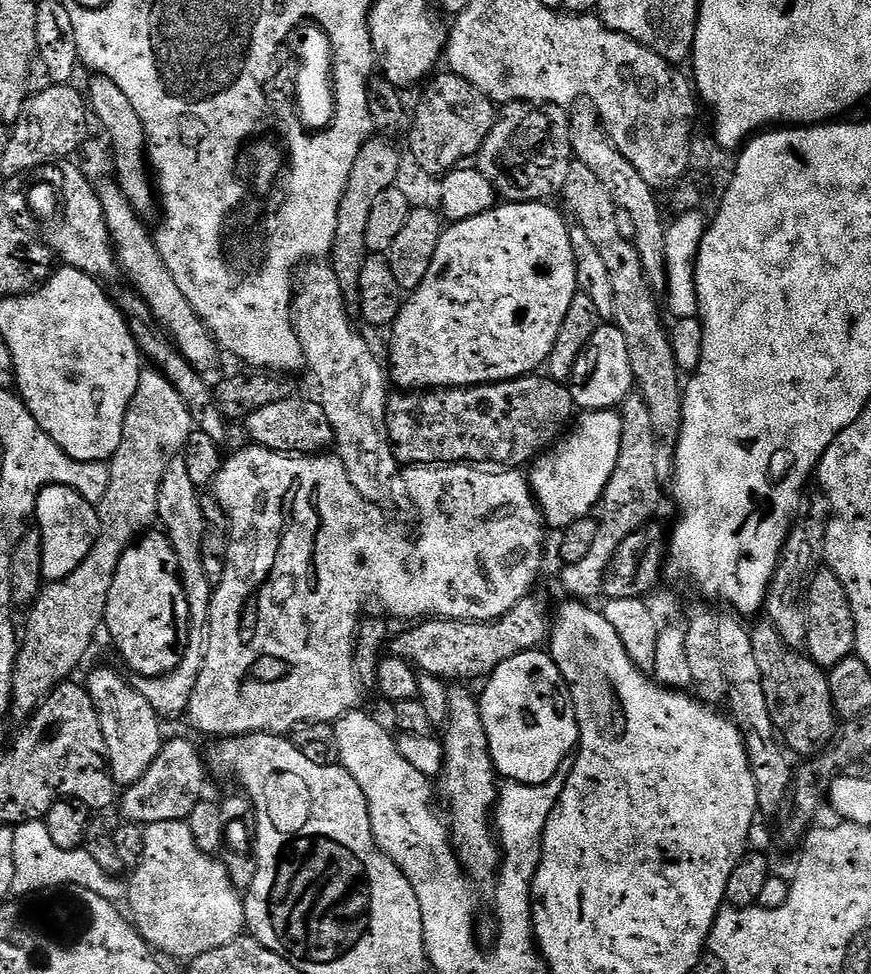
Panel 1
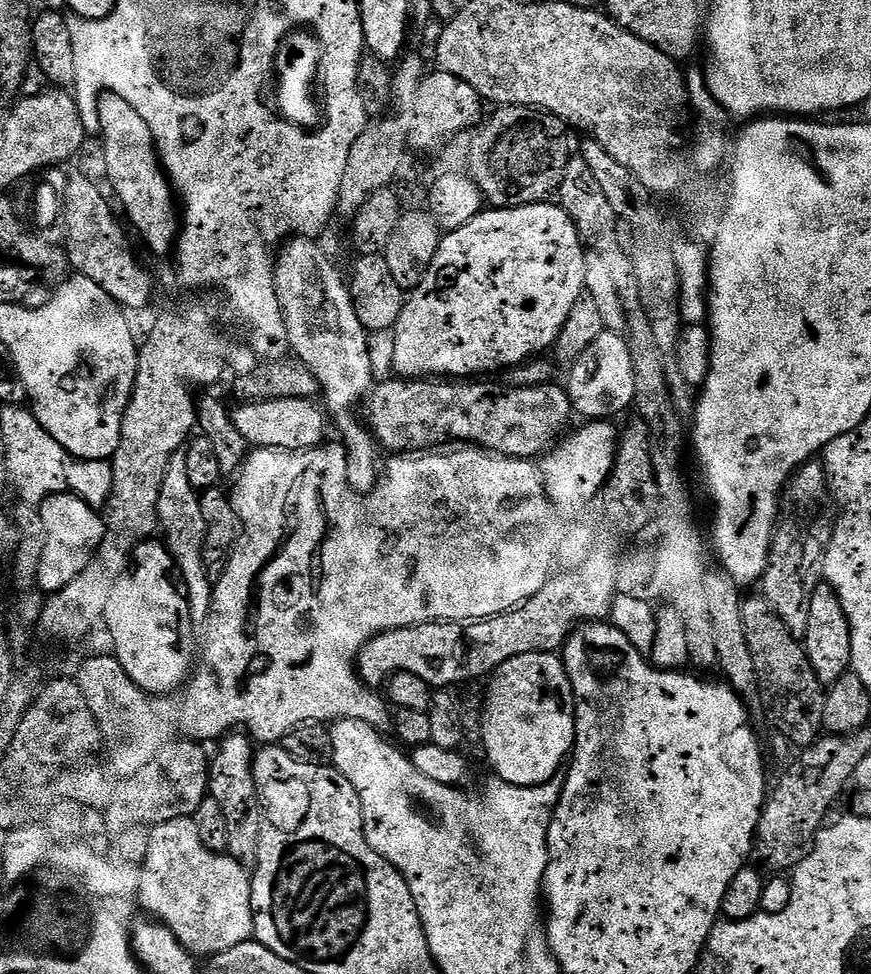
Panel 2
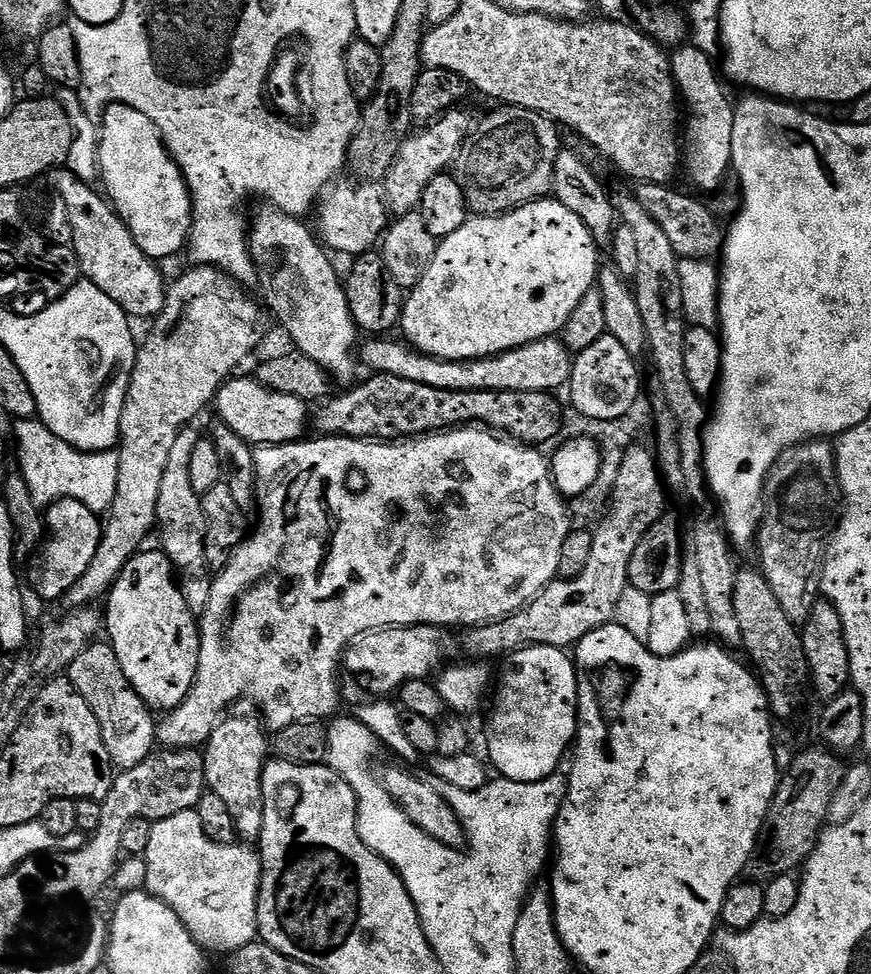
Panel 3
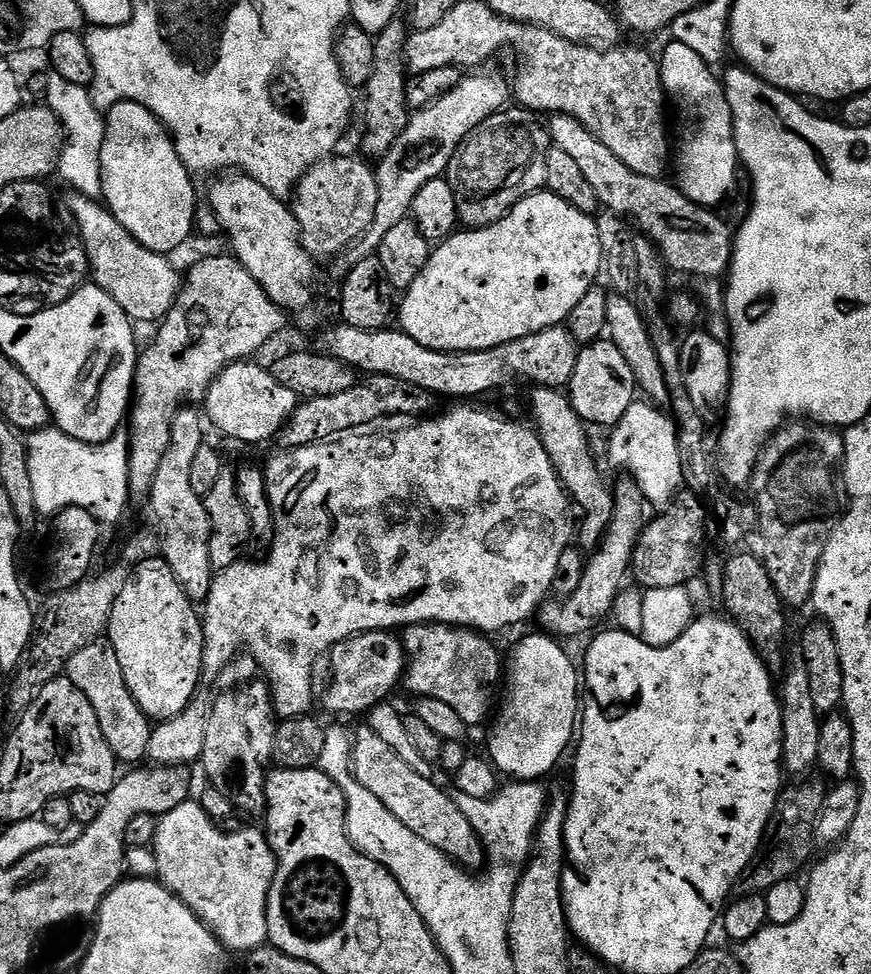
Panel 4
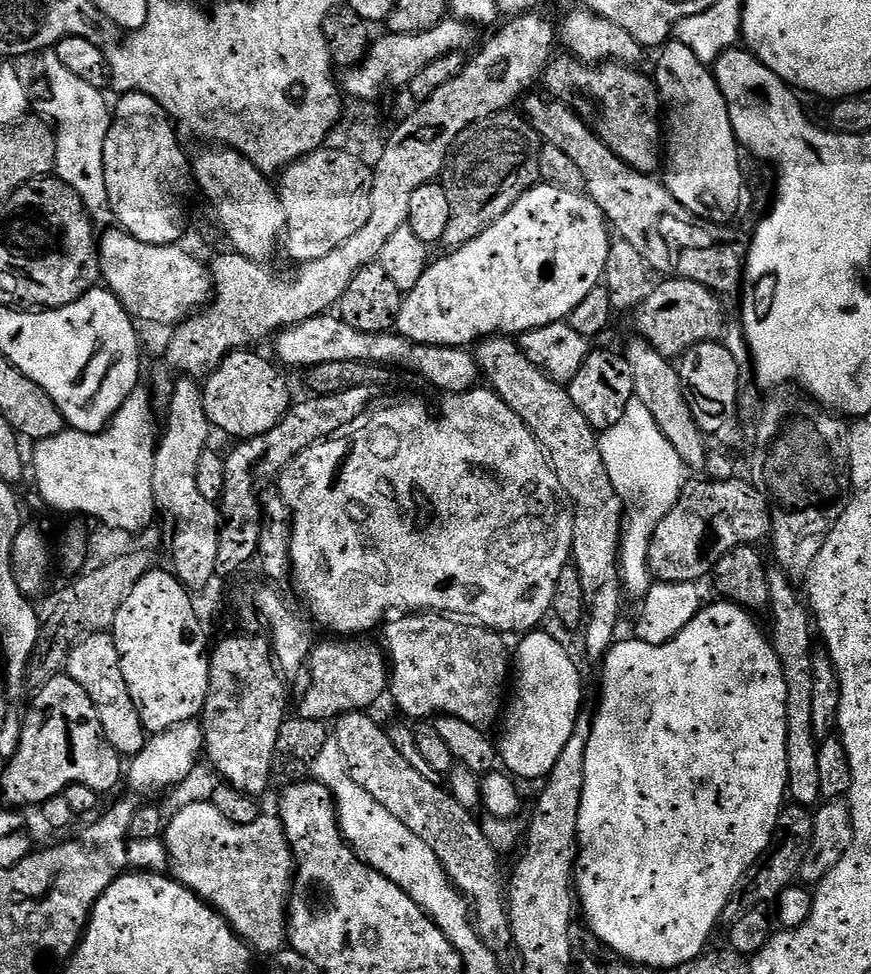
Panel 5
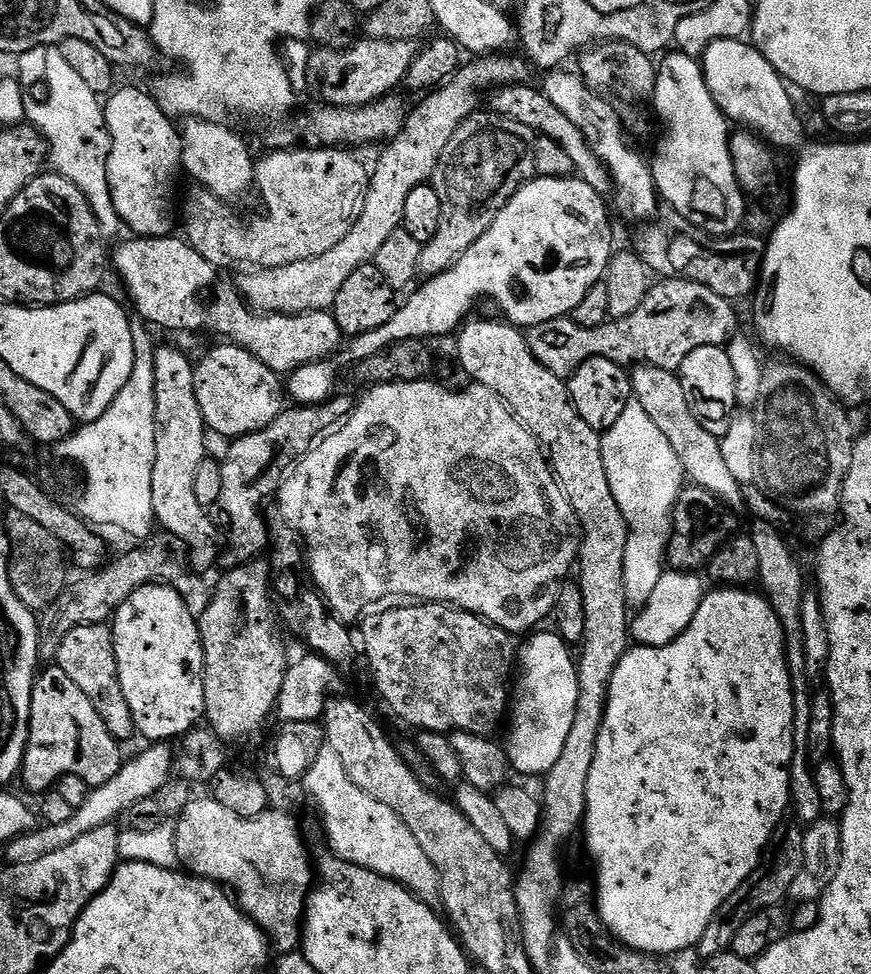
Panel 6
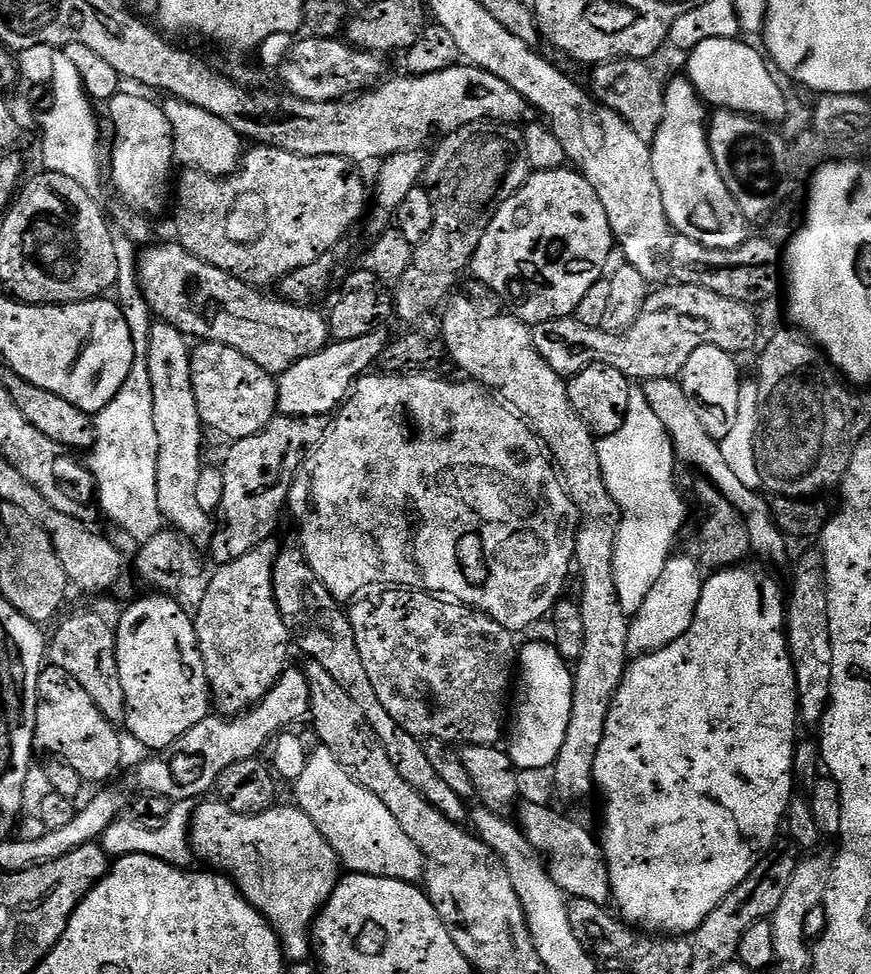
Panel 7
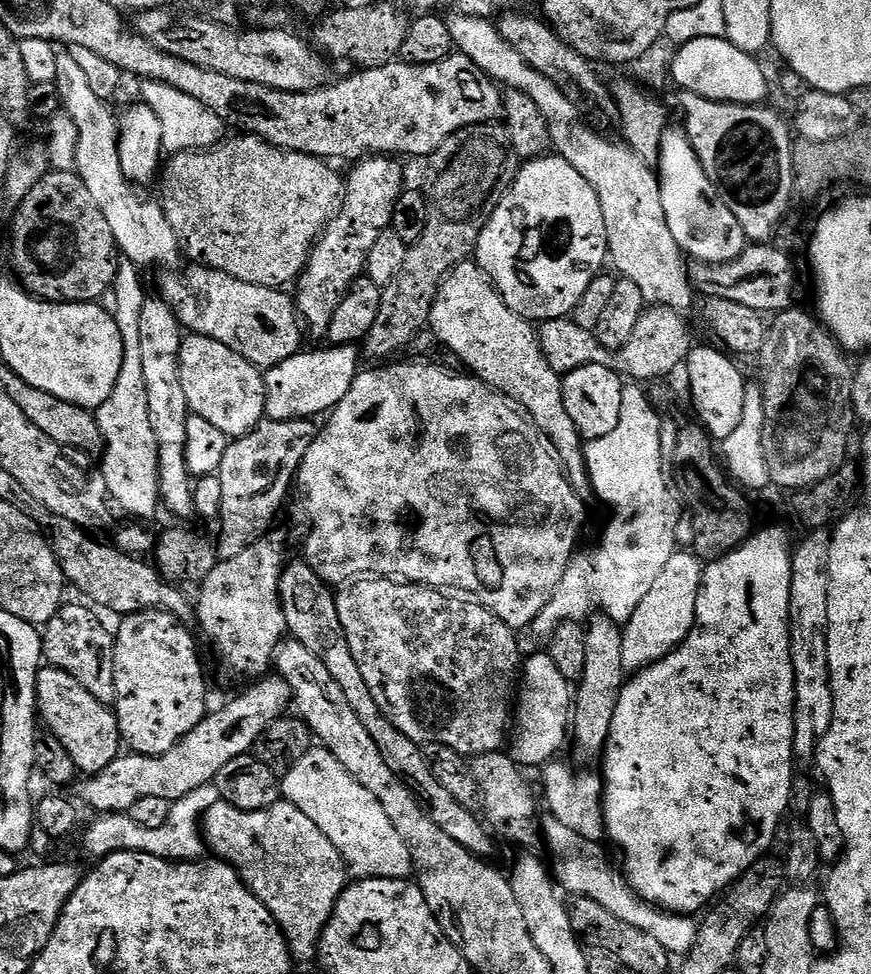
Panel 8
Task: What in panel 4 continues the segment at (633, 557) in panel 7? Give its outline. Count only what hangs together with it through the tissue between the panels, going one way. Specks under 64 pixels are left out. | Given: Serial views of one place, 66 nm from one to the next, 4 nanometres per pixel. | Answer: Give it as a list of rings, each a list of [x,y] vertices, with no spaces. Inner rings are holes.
[[[637,402],[626,410],[626,414],[611,429],[612,437],[608,440],[608,460],[616,468],[621,468],[624,474],[635,480],[642,490],[645,500],[653,509],[663,510],[673,503],[672,500],[681,491],[684,484],[684,467],[680,461],[680,442],[678,429],[667,415],[663,416],[659,407],[648,402]]]

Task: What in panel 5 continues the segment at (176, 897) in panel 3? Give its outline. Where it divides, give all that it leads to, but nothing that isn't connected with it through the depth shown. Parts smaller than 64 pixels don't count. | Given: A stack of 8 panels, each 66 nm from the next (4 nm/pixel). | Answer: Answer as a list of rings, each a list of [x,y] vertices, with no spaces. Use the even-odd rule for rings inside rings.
[[[207,799],[196,800],[170,816],[162,841],[174,879],[216,909],[253,953],[272,958],[285,951],[294,861],[284,826],[275,815],[262,814],[258,822],[242,826],[222,818]]]

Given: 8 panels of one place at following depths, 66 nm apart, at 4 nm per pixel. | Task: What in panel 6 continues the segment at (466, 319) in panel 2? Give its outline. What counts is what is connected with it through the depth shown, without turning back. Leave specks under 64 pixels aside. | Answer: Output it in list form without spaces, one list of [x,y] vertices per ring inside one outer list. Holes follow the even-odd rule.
[[[536,176],[529,180],[497,214],[490,230],[486,230],[486,234],[482,234],[482,238],[478,238],[470,250],[456,257],[456,264],[450,270],[425,279],[424,285],[405,304],[403,301],[397,307],[394,318],[390,318],[386,326],[378,326],[378,330],[351,337],[347,341],[348,349],[347,344],[343,349],[345,358],[349,362],[370,358],[398,340],[427,341],[428,336],[451,337],[465,323],[472,303],[483,296],[496,300],[497,306],[505,312],[503,315],[507,323],[515,324],[521,330],[567,317],[576,309],[578,302],[586,298],[588,291],[605,279],[609,261],[614,255],[612,224],[608,221],[608,208],[604,200],[601,193],[579,178]]]

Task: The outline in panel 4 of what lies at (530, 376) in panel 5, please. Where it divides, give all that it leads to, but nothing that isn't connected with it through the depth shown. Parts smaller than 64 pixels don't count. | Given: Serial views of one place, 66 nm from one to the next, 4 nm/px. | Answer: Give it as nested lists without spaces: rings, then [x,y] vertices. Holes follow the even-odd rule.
[[[533,387],[531,392],[533,420],[531,423],[540,437],[546,454],[550,454],[550,462],[560,475],[560,483],[564,485],[565,492],[574,501],[575,507],[579,511],[580,508],[584,511],[584,521],[581,524],[579,521],[578,524],[579,547],[584,550],[595,550],[604,541],[604,535],[614,514],[614,492],[610,484],[608,488],[595,458],[592,457],[592,444],[588,441],[589,429],[563,391]]]

